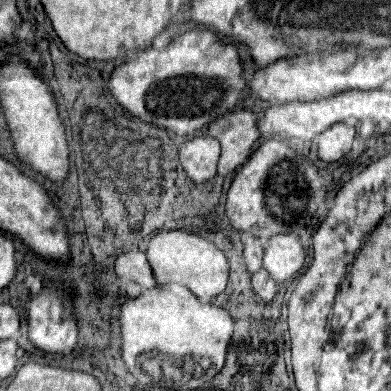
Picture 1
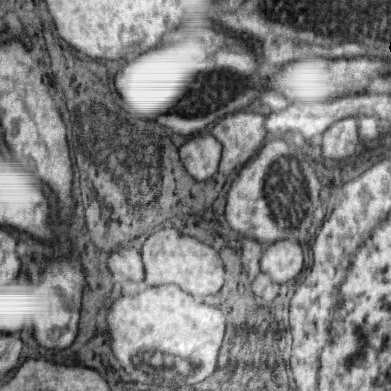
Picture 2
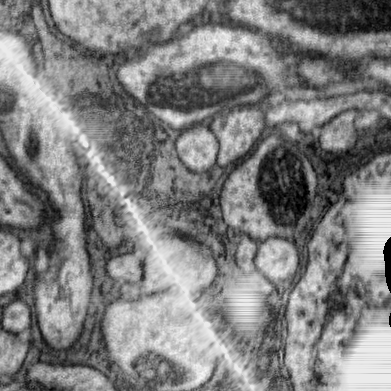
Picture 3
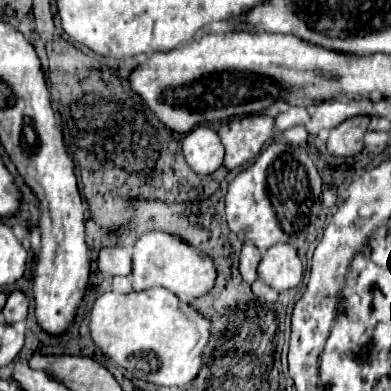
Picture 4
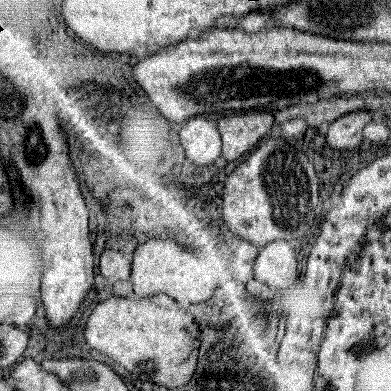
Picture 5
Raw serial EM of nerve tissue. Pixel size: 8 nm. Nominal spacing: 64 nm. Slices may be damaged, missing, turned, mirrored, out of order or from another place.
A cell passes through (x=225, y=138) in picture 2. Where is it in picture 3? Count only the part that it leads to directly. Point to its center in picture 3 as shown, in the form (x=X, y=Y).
(x=239, y=131)

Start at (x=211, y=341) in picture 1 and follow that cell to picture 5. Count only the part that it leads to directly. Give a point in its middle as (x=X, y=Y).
(x=154, y=338)

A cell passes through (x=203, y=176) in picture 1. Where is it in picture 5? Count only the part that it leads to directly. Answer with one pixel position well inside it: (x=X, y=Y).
(x=202, y=139)

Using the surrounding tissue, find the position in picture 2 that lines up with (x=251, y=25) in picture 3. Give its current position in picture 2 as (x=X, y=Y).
(x=255, y=30)

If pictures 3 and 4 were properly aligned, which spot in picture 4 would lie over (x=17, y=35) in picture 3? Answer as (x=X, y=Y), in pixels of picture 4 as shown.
(x=23, y=39)

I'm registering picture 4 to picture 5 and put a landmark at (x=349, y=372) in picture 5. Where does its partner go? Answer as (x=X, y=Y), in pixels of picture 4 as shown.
(x=353, y=378)

